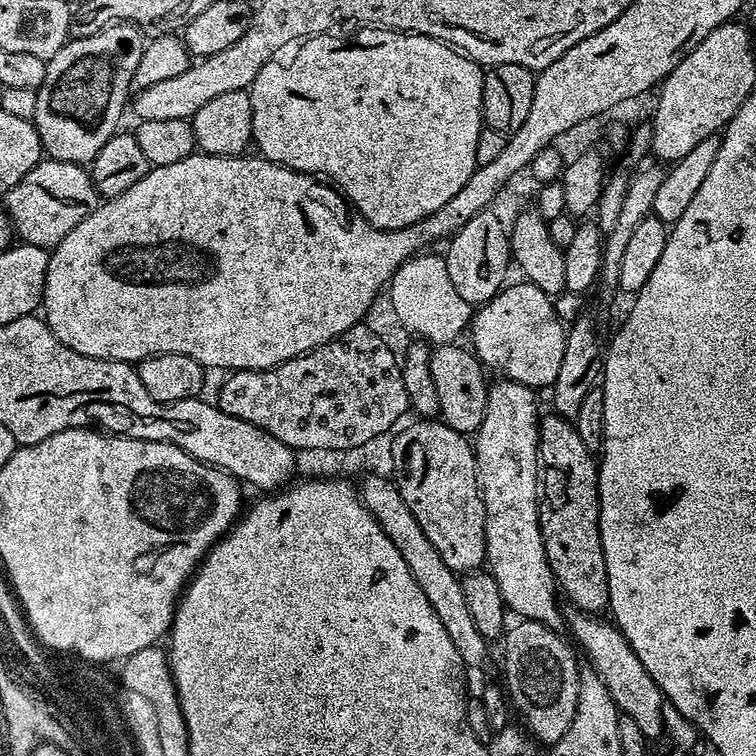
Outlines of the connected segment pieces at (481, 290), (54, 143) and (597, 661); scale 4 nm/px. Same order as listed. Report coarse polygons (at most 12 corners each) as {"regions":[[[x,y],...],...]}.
{"regions":[[[492,210],[452,233],[443,257],[473,306],[509,279],[506,224]],[[112,24],[47,60],[32,123],[87,165],[116,135],[146,37]],[[572,614],[571,639],[592,659],[620,715],[663,737],[656,683],[603,615]]]}

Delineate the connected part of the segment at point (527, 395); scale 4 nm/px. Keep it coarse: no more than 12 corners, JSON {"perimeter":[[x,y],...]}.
{"perimeter":[[488,389],[474,433],[487,571],[556,630],[540,529],[537,393]]}

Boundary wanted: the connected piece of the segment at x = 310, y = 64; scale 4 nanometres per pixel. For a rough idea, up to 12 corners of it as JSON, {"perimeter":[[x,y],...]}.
{"perimeter":[[309,36],[250,89],[265,160],[376,228],[476,173],[485,69]]}

